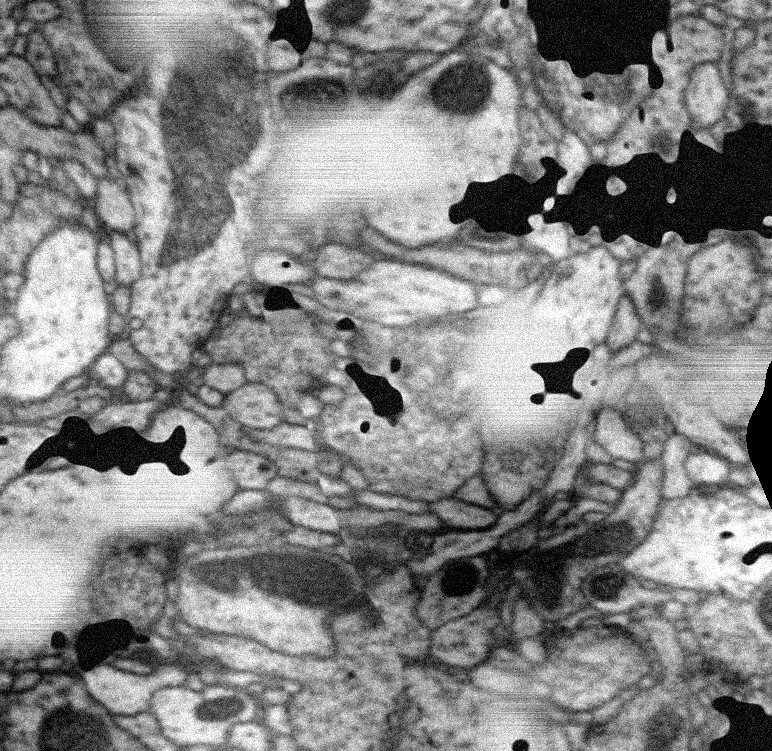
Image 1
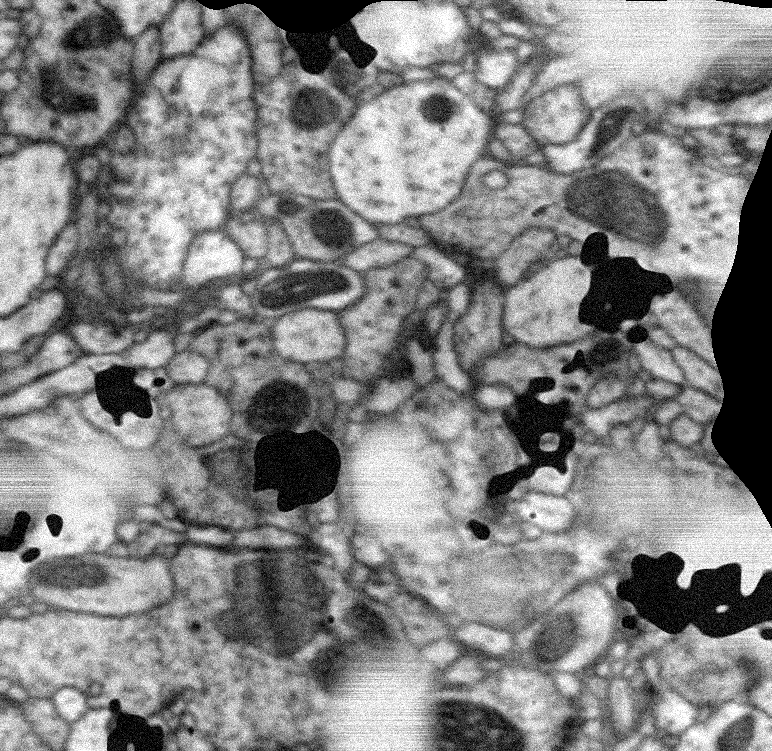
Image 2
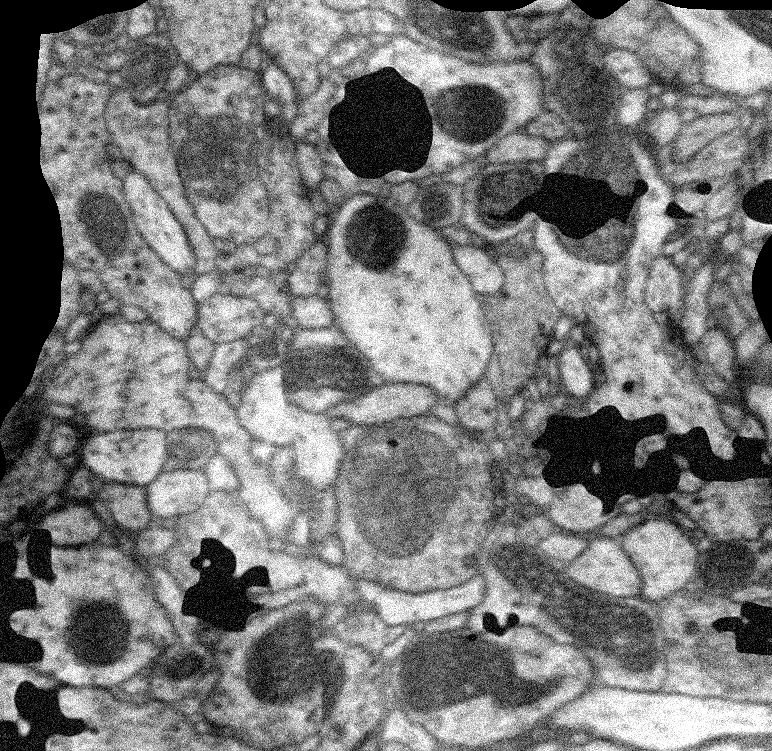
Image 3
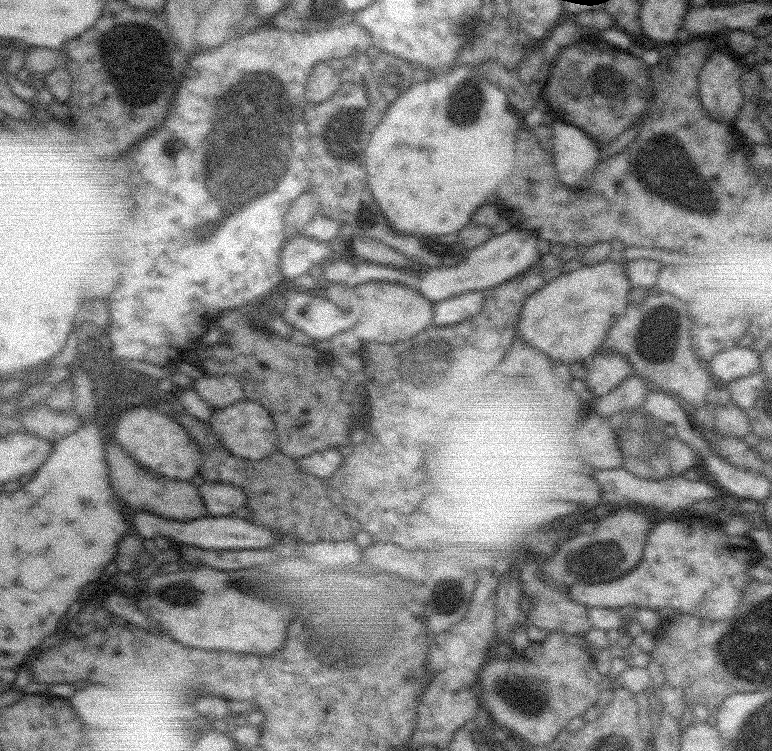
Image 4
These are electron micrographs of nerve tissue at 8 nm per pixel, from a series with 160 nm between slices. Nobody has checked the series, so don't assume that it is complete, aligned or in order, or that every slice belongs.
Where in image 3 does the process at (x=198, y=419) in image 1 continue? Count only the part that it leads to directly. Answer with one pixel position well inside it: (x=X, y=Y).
(x=664, y=555)

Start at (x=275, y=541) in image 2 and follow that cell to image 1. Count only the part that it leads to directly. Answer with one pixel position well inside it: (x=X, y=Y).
(x=455, y=514)

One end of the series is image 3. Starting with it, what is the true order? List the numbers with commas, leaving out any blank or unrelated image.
3, 1, 4, 2

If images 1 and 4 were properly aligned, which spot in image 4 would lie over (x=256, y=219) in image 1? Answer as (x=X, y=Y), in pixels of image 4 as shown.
(x=275, y=257)

